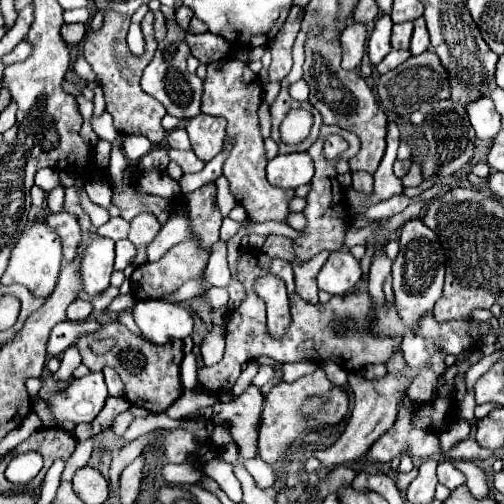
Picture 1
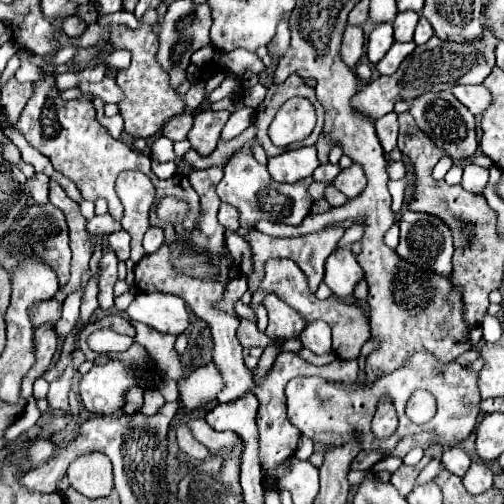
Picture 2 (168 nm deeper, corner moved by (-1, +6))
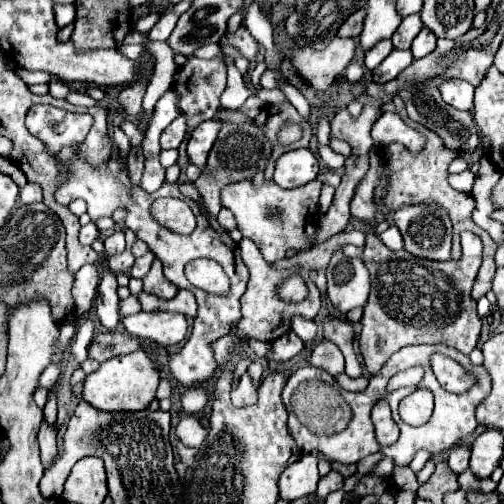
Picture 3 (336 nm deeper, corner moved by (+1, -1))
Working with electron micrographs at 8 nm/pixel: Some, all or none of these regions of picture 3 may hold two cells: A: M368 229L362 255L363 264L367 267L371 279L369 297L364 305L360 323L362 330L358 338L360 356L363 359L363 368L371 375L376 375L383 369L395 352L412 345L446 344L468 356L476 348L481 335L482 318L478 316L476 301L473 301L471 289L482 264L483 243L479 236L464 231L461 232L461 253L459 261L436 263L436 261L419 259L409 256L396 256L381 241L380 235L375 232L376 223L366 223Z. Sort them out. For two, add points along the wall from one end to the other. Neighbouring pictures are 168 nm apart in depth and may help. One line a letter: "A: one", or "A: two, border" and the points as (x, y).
A: one

